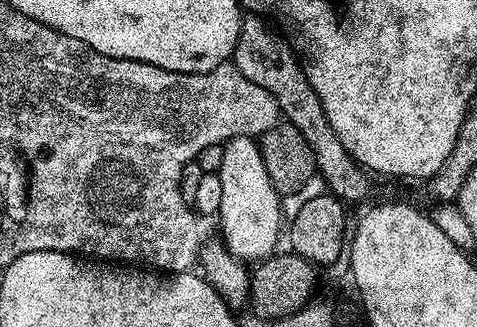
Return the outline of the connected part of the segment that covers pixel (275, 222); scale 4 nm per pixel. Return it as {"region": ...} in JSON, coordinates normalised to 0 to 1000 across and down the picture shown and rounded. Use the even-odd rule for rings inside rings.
{"region":[[[532,419],[482,422],[468,437],[463,514],[463,636],[455,657],[463,737],[491,789],[549,795],[579,774],[585,700],[595,700],[597,657],[589,599],[556,526],[556,489],[547,489],[543,437]]]}

